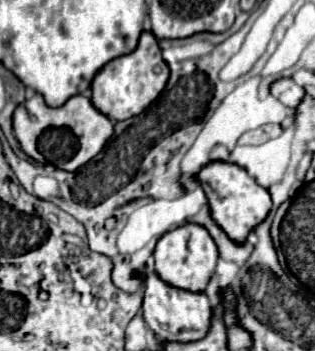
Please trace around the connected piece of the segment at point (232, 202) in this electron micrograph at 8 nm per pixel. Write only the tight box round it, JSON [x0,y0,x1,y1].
[199,163,271,243]

